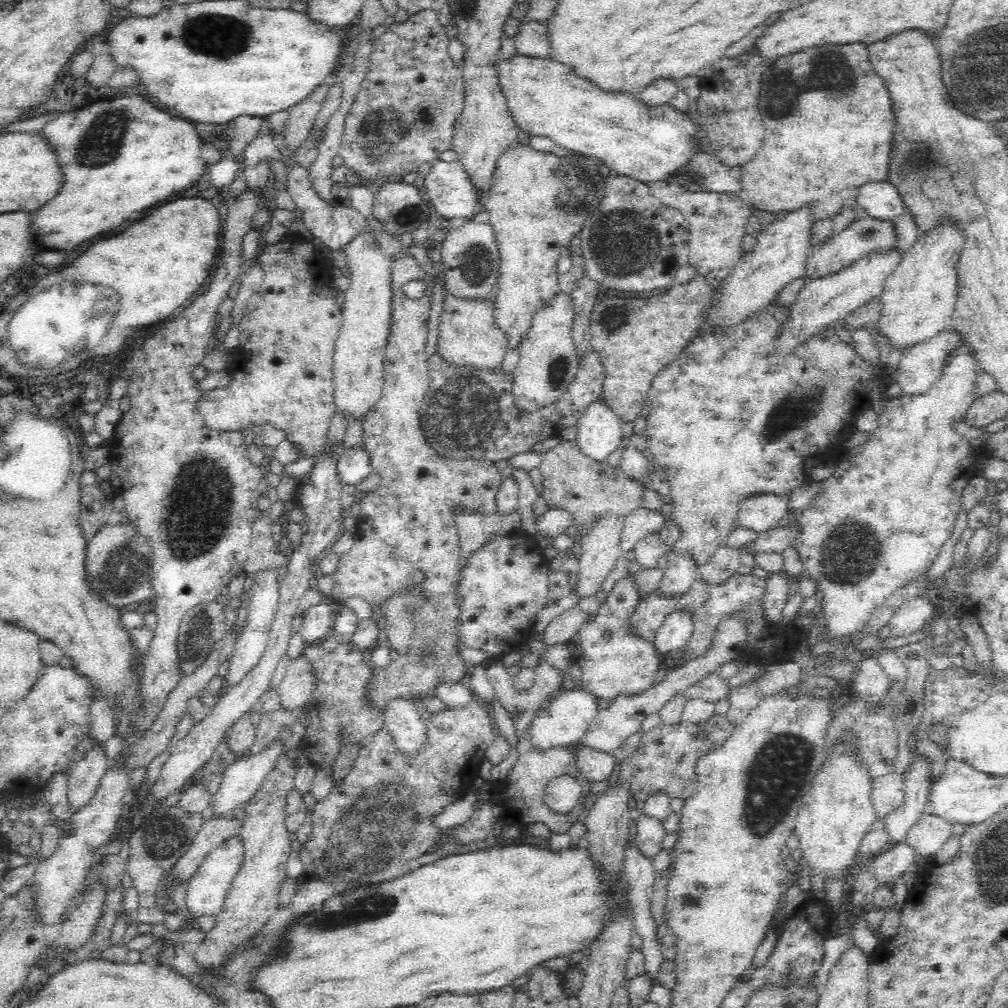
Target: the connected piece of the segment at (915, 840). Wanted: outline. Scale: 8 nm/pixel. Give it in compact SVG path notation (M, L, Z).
M926 811L911 827L910 830L906 832L904 840L902 842L906 843L914 852L916 858L930 859L934 857L934 854L938 852L944 846L944 843L950 838L952 832L950 831L951 826L940 817L930 814Z

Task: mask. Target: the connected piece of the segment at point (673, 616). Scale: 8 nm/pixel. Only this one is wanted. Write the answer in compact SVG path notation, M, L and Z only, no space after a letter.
M684 609L668 612L657 630L655 650L662 654L682 650L689 644L693 630L692 612Z

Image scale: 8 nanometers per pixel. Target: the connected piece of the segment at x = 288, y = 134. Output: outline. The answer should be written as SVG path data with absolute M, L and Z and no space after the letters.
M332 68L328 72L328 76L306 98L302 98L298 104L294 104L292 108L288 109L289 116L285 122L283 135L285 136L285 143L291 149L294 150L307 138L334 79L334 68Z

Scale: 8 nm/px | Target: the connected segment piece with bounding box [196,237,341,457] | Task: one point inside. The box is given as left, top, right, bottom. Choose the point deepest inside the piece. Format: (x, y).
(287, 336)

